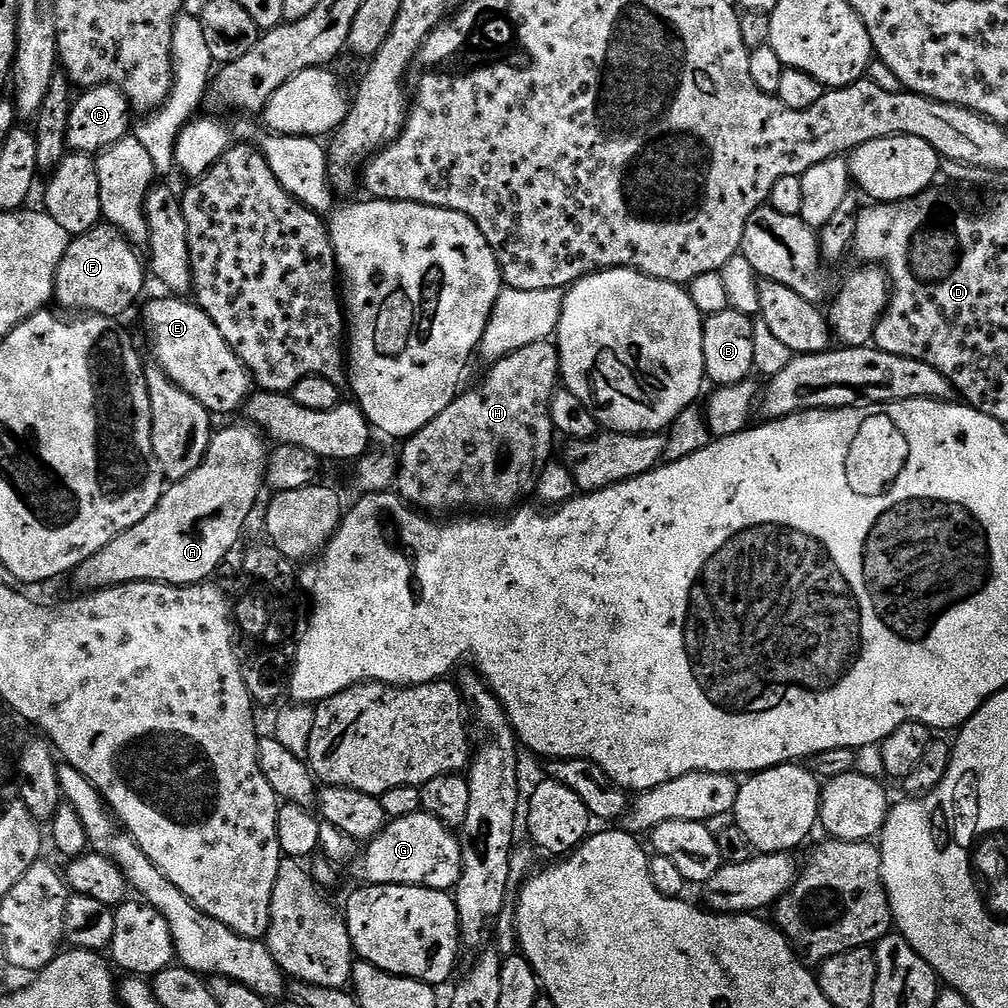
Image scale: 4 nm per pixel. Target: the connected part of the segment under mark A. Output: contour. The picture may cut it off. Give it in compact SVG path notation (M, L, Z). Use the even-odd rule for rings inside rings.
M241 422L233 428L213 431L212 445L208 453L202 458L198 470L186 478L169 483L165 487L158 506L142 518L130 530L118 534L98 554L86 558L74 570L76 584L87 590L113 588L119 584L137 584L143 580L159 582L161 584L202 584L205 583L220 568L220 563L231 554L256 508L256 499L260 496L260 487L266 484L266 473L270 459L270 448L266 445L265 437L259 428Z

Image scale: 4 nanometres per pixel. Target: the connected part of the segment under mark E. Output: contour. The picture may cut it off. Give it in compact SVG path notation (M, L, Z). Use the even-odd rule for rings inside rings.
M188 298L168 299L172 300L152 300L148 304L148 328L152 331L155 363L179 388L186 390L190 398L202 402L208 412L220 417L239 408L241 411L254 391L248 367L230 350L218 326L210 322L210 314L203 312L199 304Z

